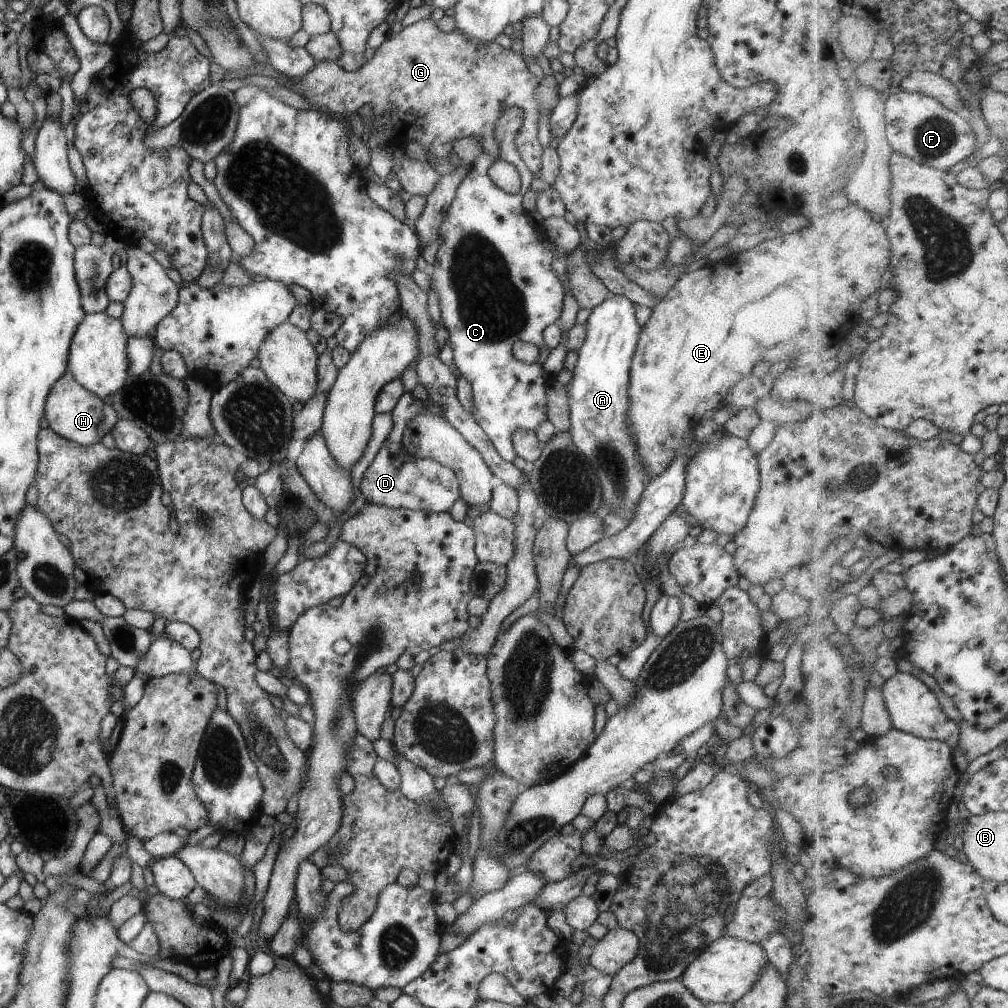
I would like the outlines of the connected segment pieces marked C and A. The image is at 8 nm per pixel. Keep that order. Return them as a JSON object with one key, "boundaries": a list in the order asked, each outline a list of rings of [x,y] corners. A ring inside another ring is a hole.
{"boundaries":[[[[507,108],[499,120],[495,120],[495,140],[499,142],[498,158],[513,164],[520,177],[520,188],[517,194],[507,194],[499,190],[487,176],[487,168],[493,162],[492,156],[481,153],[470,165],[467,176],[461,180],[455,197],[439,224],[441,244],[435,252],[433,272],[429,276],[429,291],[437,294],[439,306],[439,321],[448,333],[447,344],[452,349],[453,365],[457,368],[461,378],[471,384],[473,398],[472,418],[485,432],[489,442],[493,444],[495,452],[502,460],[511,463],[516,457],[511,444],[511,434],[515,430],[534,431],[545,416],[545,379],[542,365],[550,350],[542,342],[541,332],[558,320],[563,302],[563,286],[558,279],[557,272],[551,268],[553,258],[558,255],[557,246],[547,238],[541,226],[529,222],[529,213],[523,209],[523,195],[530,190],[533,172],[523,164],[519,150],[515,148],[515,132],[519,132],[524,124],[521,108]],[[523,341],[535,345],[539,354],[535,362],[526,364],[513,357],[511,352],[513,343]]],[[[609,294],[603,302],[591,309],[585,322],[585,339],[577,353],[577,363],[573,368],[573,376],[565,386],[569,408],[569,434],[573,445],[589,460],[599,484],[601,484],[602,496],[600,505],[605,504],[610,514],[625,518],[628,522],[633,518],[635,506],[639,502],[639,496],[643,488],[650,482],[647,472],[643,470],[637,448],[631,436],[631,430],[627,426],[625,410],[627,410],[627,390],[629,389],[630,361],[635,351],[640,327],[634,317],[635,304],[627,300],[625,296]]]]}

